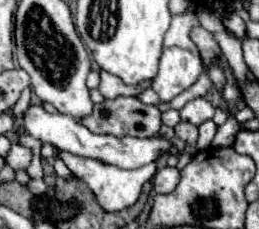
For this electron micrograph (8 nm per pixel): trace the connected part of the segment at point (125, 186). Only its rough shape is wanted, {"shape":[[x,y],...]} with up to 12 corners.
{"shape":[[56,149],[66,167],[106,211],[122,211],[140,197],[156,163],[120,169]]}

